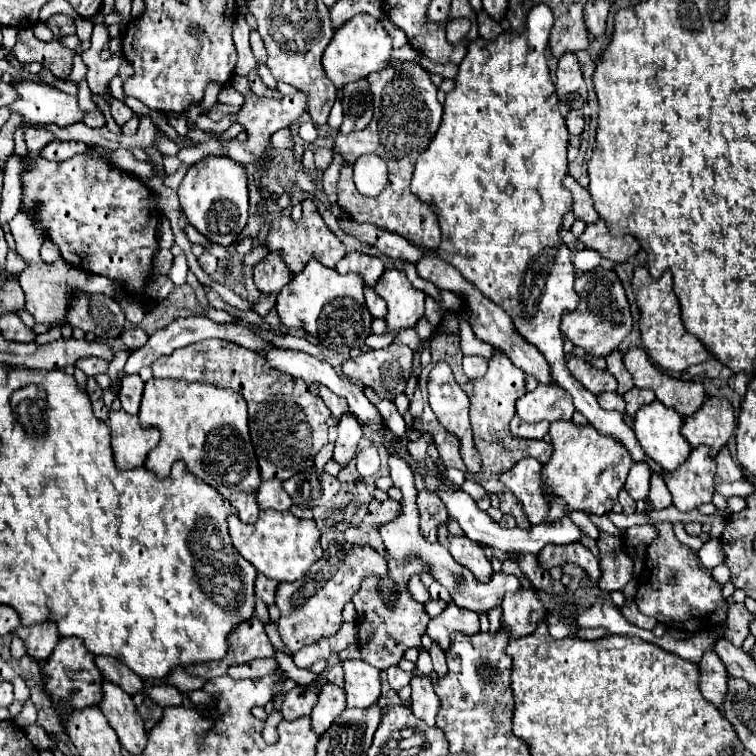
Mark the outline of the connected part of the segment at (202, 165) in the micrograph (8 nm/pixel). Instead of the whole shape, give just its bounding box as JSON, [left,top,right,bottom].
[178,155,248,245]

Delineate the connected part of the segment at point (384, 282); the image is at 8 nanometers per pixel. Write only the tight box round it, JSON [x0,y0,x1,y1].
[374,269,424,333]

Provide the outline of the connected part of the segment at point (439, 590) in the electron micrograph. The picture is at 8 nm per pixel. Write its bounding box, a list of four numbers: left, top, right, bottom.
[424,581,450,601]

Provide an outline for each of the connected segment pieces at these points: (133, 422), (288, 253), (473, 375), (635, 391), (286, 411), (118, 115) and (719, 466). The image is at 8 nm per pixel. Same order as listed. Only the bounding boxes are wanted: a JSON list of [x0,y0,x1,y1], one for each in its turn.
[[108,411,160,469],[266,199,346,273],[464,357,486,379],[622,387,656,415],[152,339,328,479],[110,99,132,127],[716,447,742,481]]

